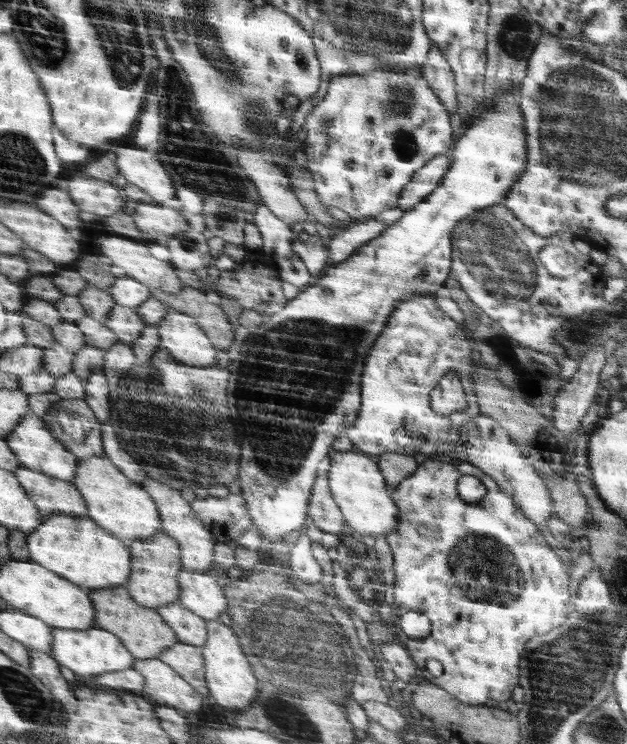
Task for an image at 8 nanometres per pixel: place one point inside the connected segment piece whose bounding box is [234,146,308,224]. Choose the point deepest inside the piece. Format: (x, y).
(272, 183)

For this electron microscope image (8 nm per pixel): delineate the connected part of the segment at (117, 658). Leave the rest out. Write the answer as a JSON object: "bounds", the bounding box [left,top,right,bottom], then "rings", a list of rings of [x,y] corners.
{"bounds":[50,626,135,678],"rings":[[[98,626],[88,630],[54,629],[52,647],[53,652],[50,656],[60,666],[68,667],[72,672],[84,678],[129,669],[135,660],[118,635]]]}

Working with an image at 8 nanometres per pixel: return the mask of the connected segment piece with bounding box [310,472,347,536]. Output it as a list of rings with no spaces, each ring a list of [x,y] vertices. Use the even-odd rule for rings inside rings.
[[[324,472],[314,481],[313,494],[310,497],[310,518],[320,530],[342,536],[342,528],[347,526],[338,508],[329,489],[328,472]]]

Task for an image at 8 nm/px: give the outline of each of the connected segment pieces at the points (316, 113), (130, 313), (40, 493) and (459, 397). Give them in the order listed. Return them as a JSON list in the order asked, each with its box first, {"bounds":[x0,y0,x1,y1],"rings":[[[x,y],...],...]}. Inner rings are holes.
[{"bounds":[301,68,454,220],"rings":[[[422,68],[404,70],[404,74],[344,74],[331,78],[329,88],[324,98],[326,102],[314,106],[301,127],[306,131],[301,149],[308,158],[307,170],[314,174],[314,190],[318,190],[318,200],[324,206],[336,206],[355,220],[371,219],[382,210],[398,206],[398,198],[404,186],[413,180],[431,158],[451,152],[454,132],[450,128],[446,106],[422,76]]]},{"bounds":[102,305,148,346],"rings":[[[115,305],[110,312],[109,318],[106,318],[106,322],[102,323],[116,334],[116,338],[120,343],[125,343],[129,346],[140,338],[142,330],[148,325],[134,311],[134,308],[124,305]]]},{"bounds":[14,467,89,517],"rings":[[[20,467],[14,474],[26,482],[26,490],[30,490],[30,498],[38,502],[39,511],[43,516],[77,515],[87,517],[89,508],[82,492],[74,482],[54,478],[42,471]]]},{"bounds":[430,372,468,414],"rings":[[[450,372],[438,382],[434,390],[434,398],[430,398],[430,402],[434,402],[434,412],[438,410],[438,414],[454,414],[454,412],[464,411],[468,408],[468,402],[464,400],[464,388],[457,372]]]}]

